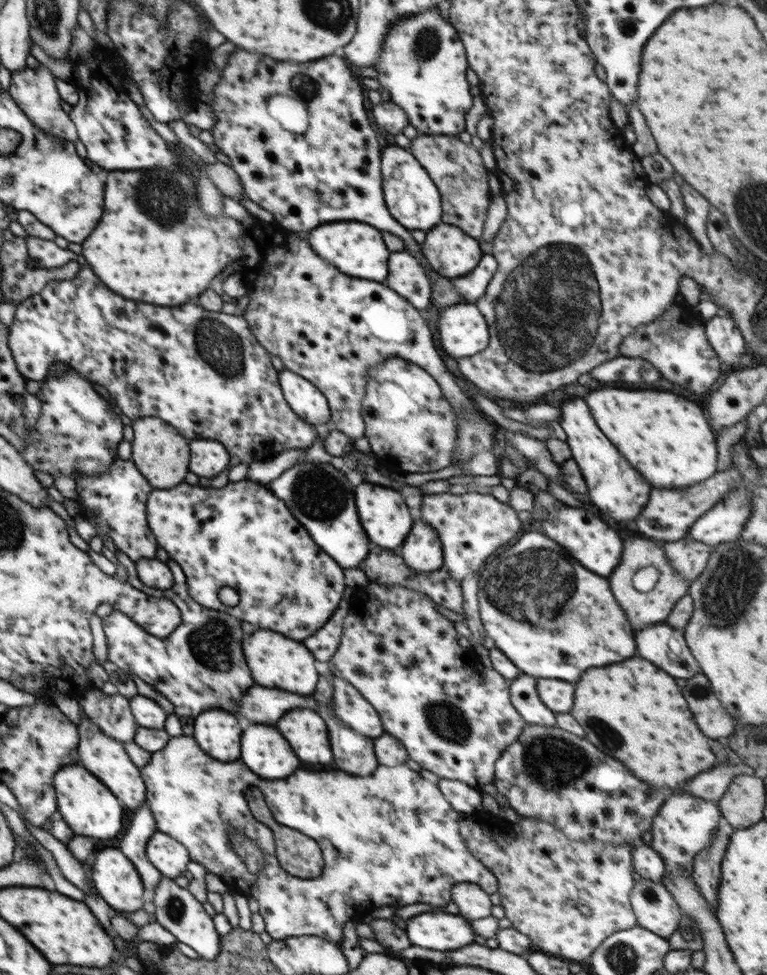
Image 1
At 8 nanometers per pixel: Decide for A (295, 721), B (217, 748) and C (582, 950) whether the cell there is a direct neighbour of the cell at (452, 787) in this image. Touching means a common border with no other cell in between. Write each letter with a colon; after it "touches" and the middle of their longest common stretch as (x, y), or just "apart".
A: apart
B: apart
C: touches (472, 812)

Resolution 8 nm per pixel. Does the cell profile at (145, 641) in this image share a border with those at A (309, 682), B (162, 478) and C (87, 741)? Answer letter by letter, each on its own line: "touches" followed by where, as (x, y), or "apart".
A: touches (246, 661)
B: apart
C: apart

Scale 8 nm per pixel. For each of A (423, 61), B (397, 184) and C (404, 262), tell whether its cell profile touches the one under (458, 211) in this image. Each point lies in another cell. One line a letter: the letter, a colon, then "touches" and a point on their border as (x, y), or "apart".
A: touches (443, 134)
B: touches (431, 179)
C: apart

